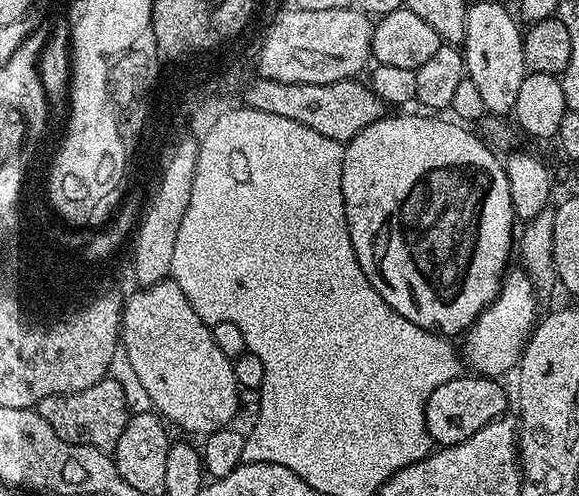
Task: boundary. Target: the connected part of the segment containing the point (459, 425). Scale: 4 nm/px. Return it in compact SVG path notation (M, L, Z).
M463 375L448 383L440 383L440 387L436 387L436 391L432 391L426 404L426 426L430 431L431 438L442 447L458 445L462 441L467 441L472 435L476 435L476 431L480 431L480 427L498 420L507 412L506 389L502 384L501 380L481 375Z

